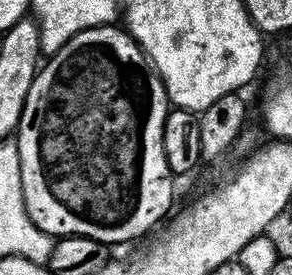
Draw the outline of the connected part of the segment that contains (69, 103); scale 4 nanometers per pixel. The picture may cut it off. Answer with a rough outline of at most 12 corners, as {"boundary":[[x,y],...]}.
{"boundary":[[114,24],[39,69],[16,131],[43,235],[171,213],[162,77]]}

